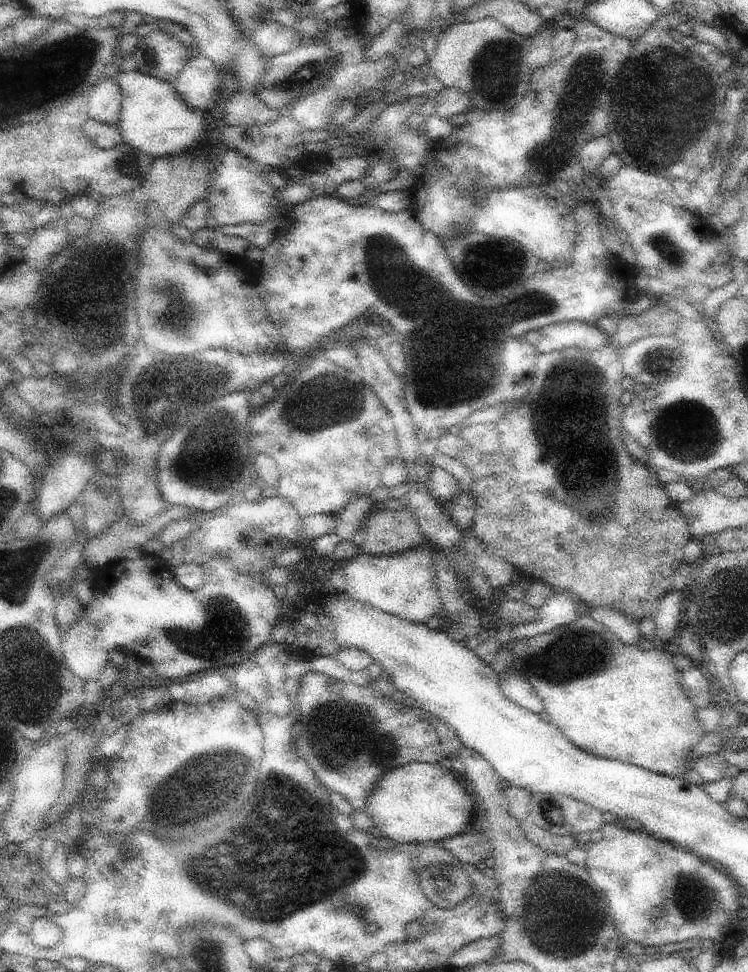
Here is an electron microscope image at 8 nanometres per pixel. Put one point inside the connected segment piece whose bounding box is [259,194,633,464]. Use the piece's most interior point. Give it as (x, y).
(329, 263)

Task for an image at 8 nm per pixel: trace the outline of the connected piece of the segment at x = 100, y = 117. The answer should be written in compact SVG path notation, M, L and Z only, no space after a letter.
M103 80L93 86L93 92L89 96L89 110L87 110L89 120L95 120L99 124L109 124L109 126L119 126L121 122L121 94L117 82Z

